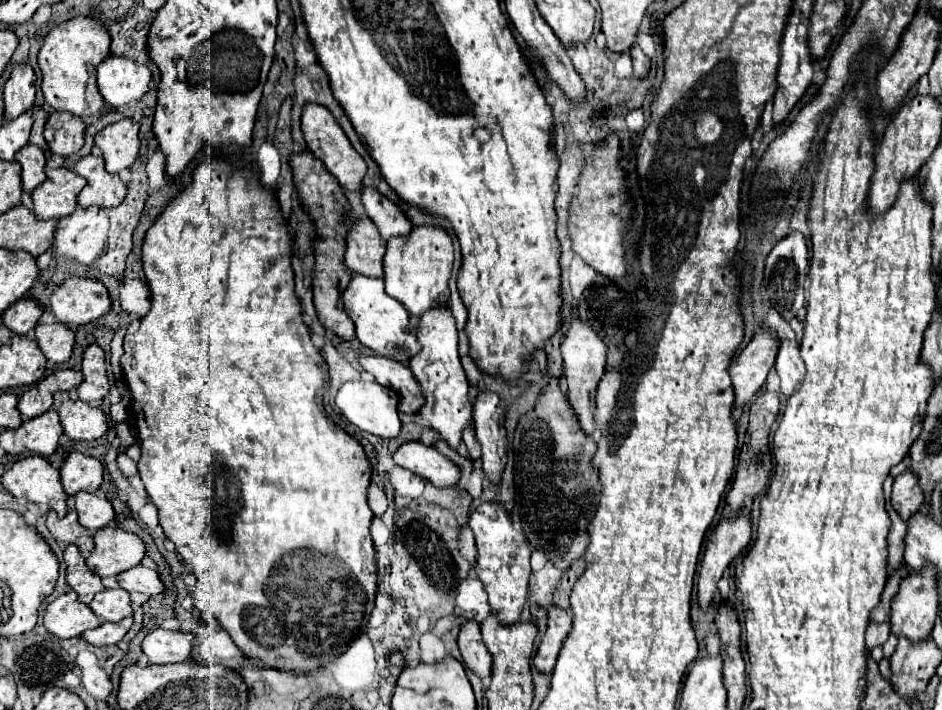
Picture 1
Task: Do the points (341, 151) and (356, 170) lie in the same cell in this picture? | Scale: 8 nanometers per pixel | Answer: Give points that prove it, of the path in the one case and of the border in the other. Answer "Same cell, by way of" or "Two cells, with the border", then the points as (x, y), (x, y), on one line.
Same cell, by way of (352, 157)

